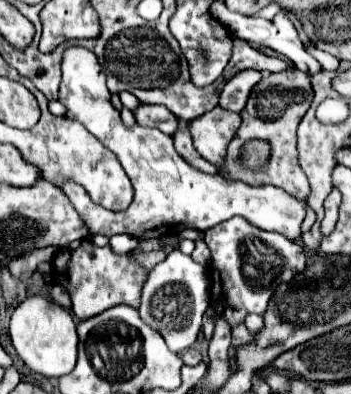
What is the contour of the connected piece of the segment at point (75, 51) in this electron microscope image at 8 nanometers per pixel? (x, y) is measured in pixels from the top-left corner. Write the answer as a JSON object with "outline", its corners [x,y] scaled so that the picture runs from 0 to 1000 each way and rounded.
{"outline":[[[194,119],[182,129],[182,150],[177,150],[177,211],[171,211],[171,246],[165,246],[188,277],[194,277],[194,297],[228,307],[285,363],[296,363],[302,378],[313,378],[342,409],[353,434],[365,439],[376,470],[382,470],[382,505],[370,515],[365,530],[353,536],[308,536],[285,520],[268,520],[256,510],[251,495],[234,495],[228,475],[177,475],[177,485],[194,495],[194,505],[205,510],[211,530],[228,541],[228,556],[239,561],[239,571],[251,571],[251,607],[262,607],[268,596],[302,596],[319,602],[330,591],[359,591],[376,596],[387,607],[410,607],[399,602],[405,591],[444,581],[456,571],[496,571],[496,576],[541,576],[558,586],[587,586],[632,561],[661,556],[667,546],[695,551],[707,566],[718,566],[724,576],[741,576],[752,586],[792,586],[809,602],[821,602],[826,612],[849,612],[855,607],[855,566],[872,546],[872,515],[838,505],[832,495],[821,495],[809,480],[786,480],[775,470],[741,470],[741,475],[718,475],[707,464],[689,459],[655,459],[638,454],[632,444],[593,444],[575,439],[553,424],[541,424],[496,378],[490,368],[490,348],[450,332],[450,327],[416,327],[399,322],[393,312],[365,327],[348,302],[342,287],[319,272],[313,261],[313,231],[302,221],[302,190],[291,165],[279,160],[274,135],[262,135],[256,124],[234,124],[234,119]]]}

